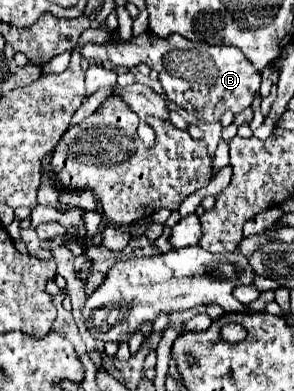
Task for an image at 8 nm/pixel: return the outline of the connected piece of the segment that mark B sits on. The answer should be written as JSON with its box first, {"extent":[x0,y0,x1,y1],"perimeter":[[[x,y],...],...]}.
{"extent":[81,32,261,120],"perimeter":[[[145,32],[141,36],[131,36],[129,42],[115,40],[111,36],[107,44],[85,44],[81,48],[81,58],[89,62],[109,60],[115,66],[127,66],[127,68],[135,66],[135,62],[145,62],[151,70],[159,74],[159,82],[167,98],[177,106],[185,108],[187,112],[195,110],[195,116],[203,120],[205,114],[201,110],[219,110],[219,119],[227,110],[231,110],[233,114],[243,112],[247,106],[251,106],[253,94],[259,92],[259,84],[261,84],[261,74],[253,70],[253,66],[249,66],[245,54],[241,54],[241,50],[237,50],[235,46],[225,46],[225,44],[211,46],[205,42],[201,44],[189,42],[179,34],[157,38],[155,34]]]}

